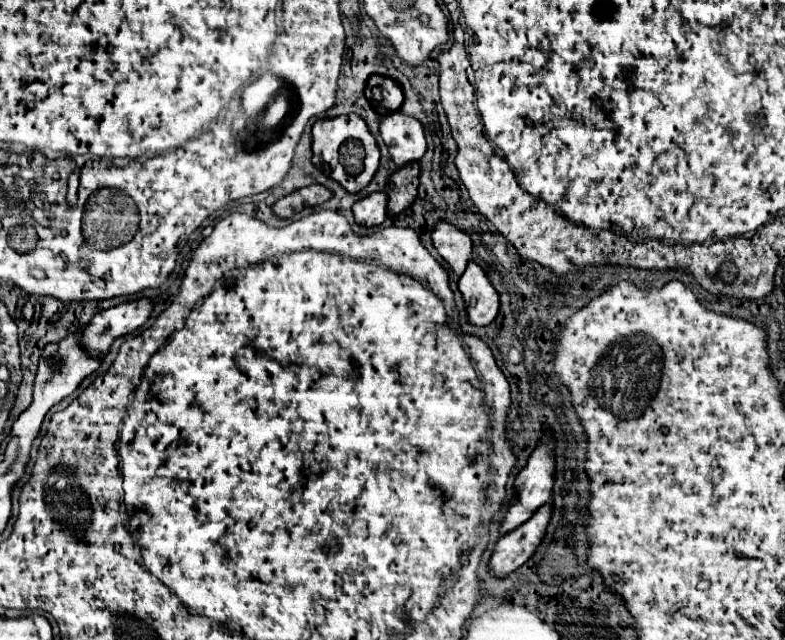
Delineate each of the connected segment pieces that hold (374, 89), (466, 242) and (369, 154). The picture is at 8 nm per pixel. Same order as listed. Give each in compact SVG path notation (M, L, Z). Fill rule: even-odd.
M371 75L365 87L365 95L371 103L371 107L379 115L389 115L397 111L403 103L403 91L397 81L383 75Z
M439 221L431 231L431 239L433 247L451 265L455 275L461 275L471 259L471 249L473 249L471 235L457 229L449 221Z
M339 115L333 119L321 119L313 125L313 163L327 169L329 175L339 181L349 193L357 193L369 185L379 167L379 147L371 135L367 123L359 115Z

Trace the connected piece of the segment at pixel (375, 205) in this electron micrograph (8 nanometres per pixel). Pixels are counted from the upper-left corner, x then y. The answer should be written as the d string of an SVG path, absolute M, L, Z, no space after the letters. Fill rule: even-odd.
M377 191L359 199L353 205L353 215L359 225L365 225L365 227L381 225L387 217L387 195Z

